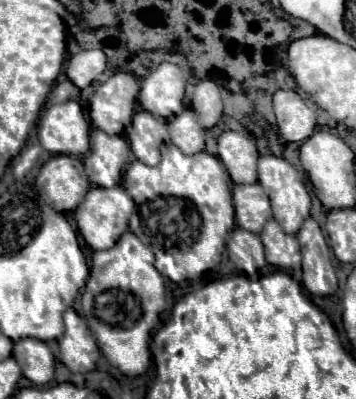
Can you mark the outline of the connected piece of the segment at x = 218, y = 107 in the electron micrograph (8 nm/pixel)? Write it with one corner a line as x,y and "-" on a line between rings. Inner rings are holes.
204,79
196,85
192,95
192,109
198,113
198,121
202,127
210,129
218,123
222,115
222,95
214,81

